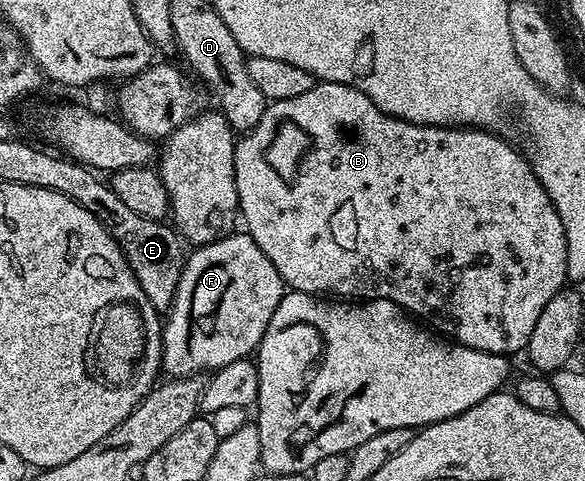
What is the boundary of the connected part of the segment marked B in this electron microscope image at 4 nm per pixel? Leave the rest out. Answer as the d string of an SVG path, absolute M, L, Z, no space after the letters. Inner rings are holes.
M317 81L311 87L311 91L303 91L303 95L295 95L295 99L279 99L278 101L268 102L263 111L263 119L259 119L259 123L255 123L255 127L244 134L244 136L234 144L233 162L235 163L235 187L237 188L239 217L243 225L245 221L246 226L244 225L244 228L247 230L249 237L255 239L255 243L259 243L259 251L263 251L263 255L267 255L267 259L271 259L271 263L275 263L275 271L279 271L279 275L284 279L286 286L288 286L290 290L312 293L314 295L328 295L333 299L394 301L396 305L405 310L406 313L424 322L430 330L436 331L446 338L452 339L456 344L466 345L475 351L514 355L513 353L519 352L520 349L522 352L522 350L528 346L529 340L531 339L531 331L535 331L535 322L539 320L539 314L543 312L543 307L547 307L547 303L551 303L551 299L554 295L566 288L567 278L569 276L569 272L567 271L567 239L563 231L563 223L559 219L559 211L555 211L553 200L547 195L547 191L541 186L537 176L533 174L533 169L528 163L526 154L522 152L522 150L520 153L515 146L508 145L503 138L497 136L501 135L493 131L486 131L476 127L416 125L410 121L404 121L403 119L392 117L383 111L379 111L379 107L375 107L371 103L371 99L367 99L367 95L363 95L363 91L359 91L354 85L331 83L330 81Z

